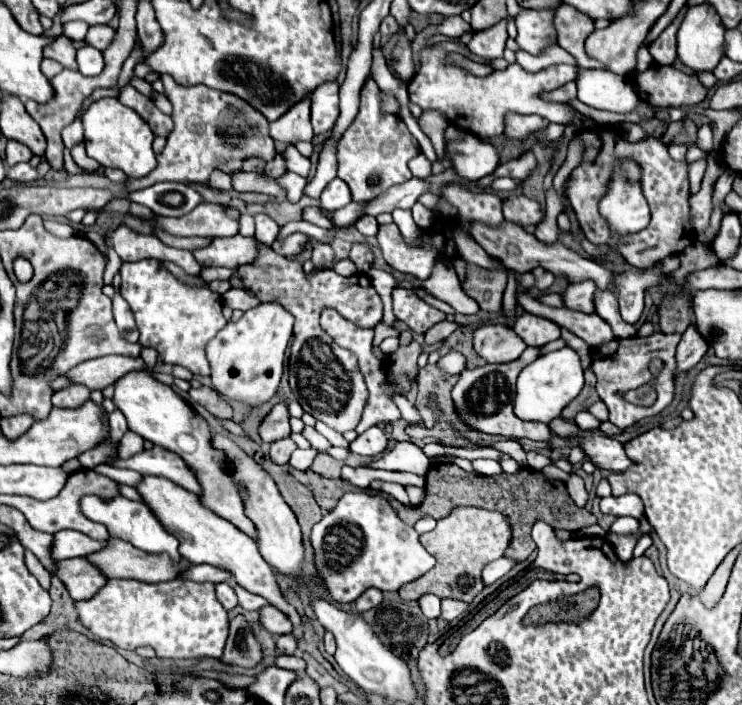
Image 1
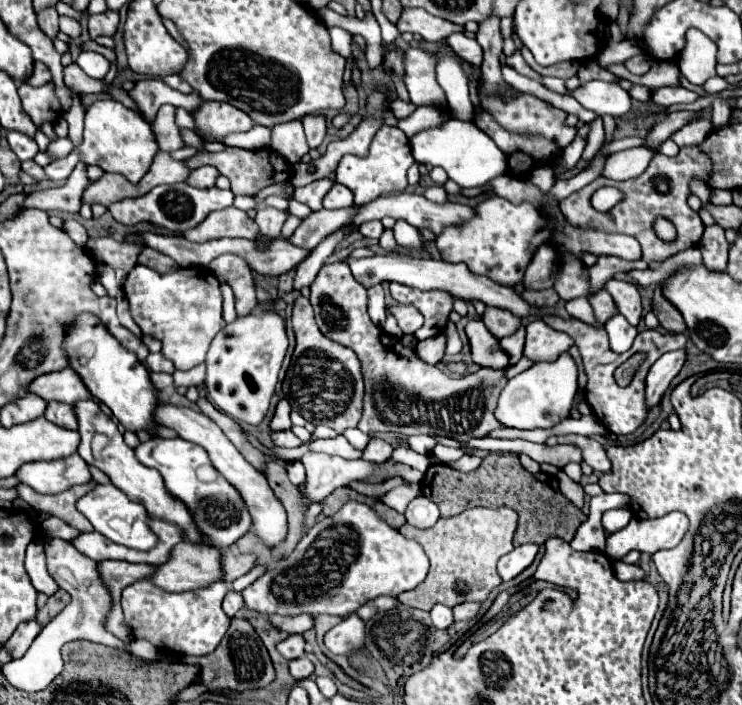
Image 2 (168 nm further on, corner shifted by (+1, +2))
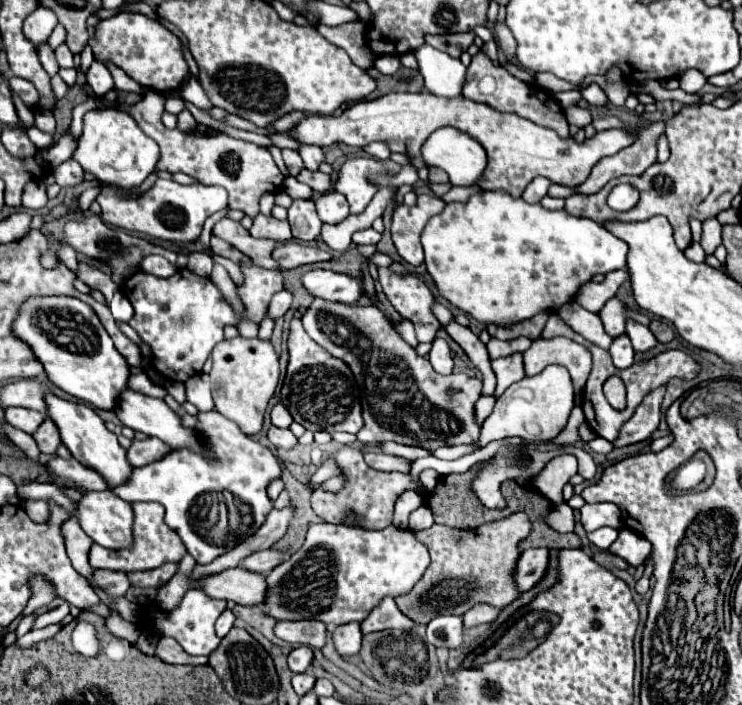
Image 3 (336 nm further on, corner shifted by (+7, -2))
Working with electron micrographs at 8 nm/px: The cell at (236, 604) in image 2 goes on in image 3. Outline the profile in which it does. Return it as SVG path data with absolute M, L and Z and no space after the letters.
M225 610L225 612L217 618L217 622L215 622L215 632L217 632L217 636L219 636L219 638L225 638L225 636L229 634L233 622L235 622L233 612L231 612L231 610Z

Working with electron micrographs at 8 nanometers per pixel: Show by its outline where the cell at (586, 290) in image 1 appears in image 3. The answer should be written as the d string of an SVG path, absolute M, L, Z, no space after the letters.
M611 298L611 300L603 306L603 310L599 312L599 316L601 316L601 322L603 322L603 326L605 326L605 332L607 332L609 336L613 336L613 338L625 334L625 322L627 322L627 318L633 318L635 322L645 326L649 326L650 324L649 318L647 318L643 312L627 308L619 298Z

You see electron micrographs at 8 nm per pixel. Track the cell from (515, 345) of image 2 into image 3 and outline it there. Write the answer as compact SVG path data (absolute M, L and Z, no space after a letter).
M511 354L507 358L497 358L493 360L493 372L497 376L497 390L495 398L499 398L513 382L519 382L525 376L523 370L523 356L521 354Z

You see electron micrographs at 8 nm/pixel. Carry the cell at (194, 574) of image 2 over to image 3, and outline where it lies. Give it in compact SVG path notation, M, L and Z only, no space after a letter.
M243 568L225 570L221 574L199 580L199 584L211 598L233 600L241 606L261 606L265 602L265 576Z

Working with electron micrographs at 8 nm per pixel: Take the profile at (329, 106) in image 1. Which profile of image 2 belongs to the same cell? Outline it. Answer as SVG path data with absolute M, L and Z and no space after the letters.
M307 114L303 116L303 128L309 148L317 148L327 134L327 118L323 114Z

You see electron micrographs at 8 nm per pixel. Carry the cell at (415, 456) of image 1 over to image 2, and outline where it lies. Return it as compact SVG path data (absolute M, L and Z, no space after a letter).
M305 454L301 458L301 462L305 464L305 470L307 470L307 484L303 488L303 496L305 496L307 504L319 502L321 498L329 496L335 488L347 486L347 482L351 482L351 480L365 480L365 478L369 478L373 474L383 474L383 476L385 474L399 474L409 482L421 482L423 476L425 476L417 468L395 462L393 458L389 458L387 462L367 462L367 460L361 460L361 458L359 460L345 460L341 456L329 456L329 454Z

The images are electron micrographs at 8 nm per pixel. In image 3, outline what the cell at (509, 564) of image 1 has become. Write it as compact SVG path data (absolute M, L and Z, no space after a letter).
M531 548L525 550L517 562L517 572L515 572L515 584L519 590L527 592L539 584L549 566L549 550L545 548Z

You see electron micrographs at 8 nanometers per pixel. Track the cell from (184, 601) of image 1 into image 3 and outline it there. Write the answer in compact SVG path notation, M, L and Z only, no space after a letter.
M187 590L179 608L175 608L173 612L163 612L155 606L149 606L149 608L145 608L145 620L149 620L149 616L151 616L151 630L157 632L159 636L175 638L187 654L205 654L207 656L221 642L215 634L215 620L221 616L221 612L225 608L227 608L225 600L209 598L203 590Z

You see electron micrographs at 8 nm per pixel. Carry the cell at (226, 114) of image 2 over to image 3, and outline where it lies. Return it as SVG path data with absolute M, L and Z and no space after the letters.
M183 110L183 112L178 114L177 118L177 128L179 130L185 133L193 132L195 130L197 123L193 116L191 116L191 112L189 112L189 110Z

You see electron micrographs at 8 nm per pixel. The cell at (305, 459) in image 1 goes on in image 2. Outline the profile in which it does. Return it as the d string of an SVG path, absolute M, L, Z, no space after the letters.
M295 460L295 462L287 462L285 464L287 468L287 474L289 474L289 480L299 486L305 482L305 470L303 470L303 462L301 460Z

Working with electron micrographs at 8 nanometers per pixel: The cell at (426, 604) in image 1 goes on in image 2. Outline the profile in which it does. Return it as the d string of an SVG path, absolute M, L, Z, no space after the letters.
M435 604L431 608L431 620L433 620L433 626L435 628L449 628L451 622L453 622L451 608L449 606L443 606L443 604Z

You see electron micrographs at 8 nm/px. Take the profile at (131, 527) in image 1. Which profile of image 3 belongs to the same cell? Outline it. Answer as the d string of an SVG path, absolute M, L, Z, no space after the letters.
M111 490L83 494L77 508L77 520L83 532L103 548L121 550L131 546L131 504L117 498Z

